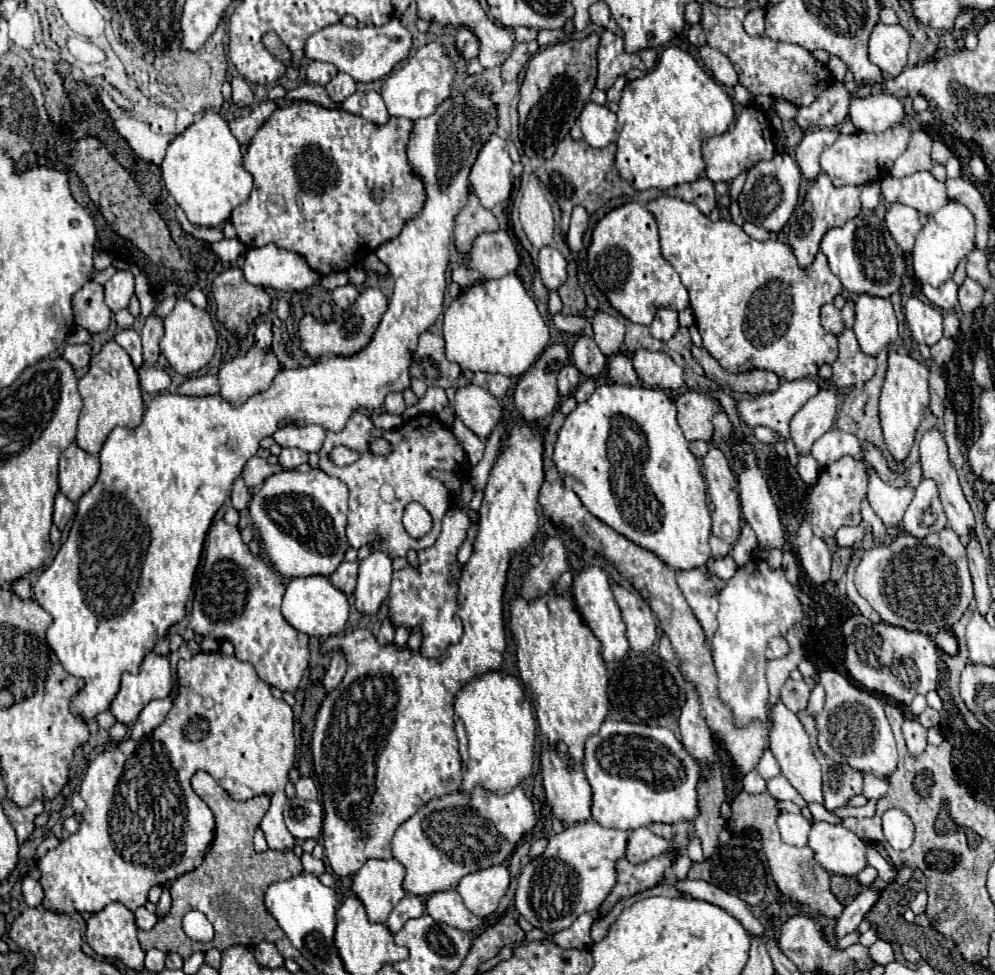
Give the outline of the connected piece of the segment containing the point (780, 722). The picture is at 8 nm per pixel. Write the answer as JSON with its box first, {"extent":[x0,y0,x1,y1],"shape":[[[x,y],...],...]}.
{"extent":[769,701,823,805],"shape":[[[781,701],[775,703],[773,707],[773,727],[769,731],[769,749],[773,751],[773,755],[777,757],[783,775],[787,777],[787,781],[799,791],[799,795],[807,801],[807,803],[821,803],[823,805],[823,789],[821,789],[821,765],[817,761],[817,757],[813,755],[811,749],[811,741],[809,735],[805,733],[803,725],[799,723],[797,715],[791,713]]]}

